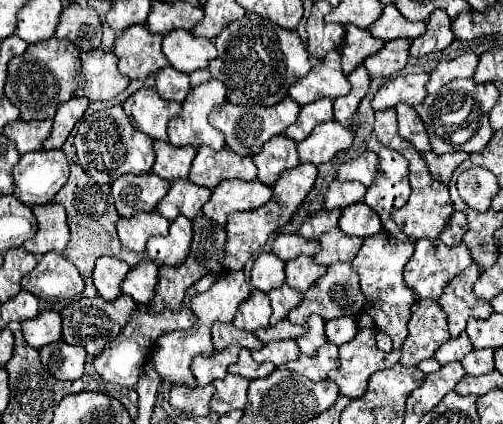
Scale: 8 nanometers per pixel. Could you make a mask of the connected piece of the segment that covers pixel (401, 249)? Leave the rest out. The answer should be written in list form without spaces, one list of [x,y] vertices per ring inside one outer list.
[[[381,229],[375,237],[365,239],[363,247],[359,249],[357,257],[351,263],[353,271],[359,275],[359,285],[361,285],[361,291],[365,295],[363,311],[373,317],[379,331],[383,331],[385,335],[391,337],[393,351],[401,349],[401,345],[407,337],[407,321],[413,313],[411,305],[415,301],[415,295],[403,283],[403,267],[411,259],[413,249],[415,249],[415,243],[391,241],[387,231]]]

